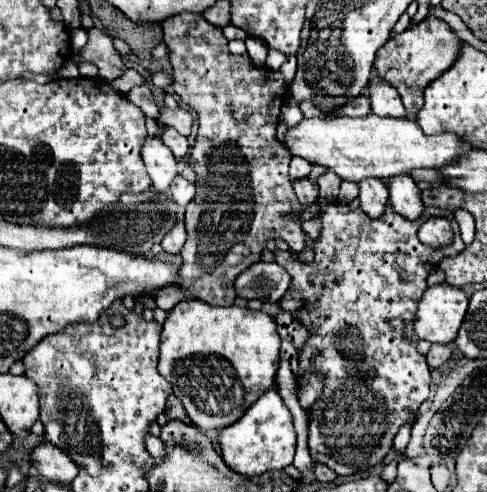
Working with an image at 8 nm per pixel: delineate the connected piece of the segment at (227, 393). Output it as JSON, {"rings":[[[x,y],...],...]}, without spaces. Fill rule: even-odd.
{"rings":[[[196,298],[182,300],[176,304],[164,322],[164,332],[160,340],[160,374],[172,384],[174,394],[182,400],[190,420],[202,430],[222,430],[238,422],[244,412],[264,394],[272,384],[278,370],[280,336],[276,332],[276,322],[262,310],[232,306],[212,306]]]}

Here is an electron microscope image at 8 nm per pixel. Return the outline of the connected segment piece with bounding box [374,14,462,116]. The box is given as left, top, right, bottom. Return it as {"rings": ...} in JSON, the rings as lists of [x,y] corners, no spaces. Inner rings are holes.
{"rings":[[[428,14],[424,22],[420,22],[418,26],[410,26],[402,34],[392,36],[380,48],[374,66],[398,90],[408,116],[416,116],[420,112],[420,108],[424,104],[424,100],[422,100],[424,88],[434,78],[438,78],[444,70],[448,70],[452,66],[452,62],[456,60],[456,56],[460,52],[460,42],[462,40],[458,40],[454,30],[444,20],[438,20],[432,14]]]}

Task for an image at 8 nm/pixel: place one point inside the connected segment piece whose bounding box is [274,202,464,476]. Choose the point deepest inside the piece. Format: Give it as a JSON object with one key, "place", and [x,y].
{"place":[368,276]}

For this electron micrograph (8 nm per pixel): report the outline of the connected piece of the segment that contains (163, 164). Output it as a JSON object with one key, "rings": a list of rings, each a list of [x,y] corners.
{"rings":[[[156,136],[156,138],[146,138],[144,148],[142,148],[142,158],[146,164],[146,170],[152,178],[154,190],[160,194],[166,194],[172,186],[172,180],[178,176],[176,168],[176,158],[168,146]]]}

